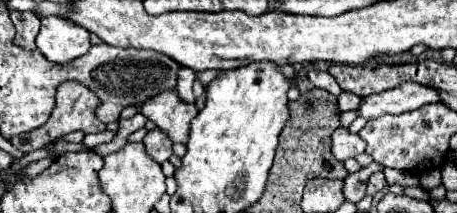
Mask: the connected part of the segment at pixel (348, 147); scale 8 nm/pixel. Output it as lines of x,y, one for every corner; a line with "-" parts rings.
339,127
331,135
331,151
339,161
345,161
345,159
351,159
351,157
363,153
365,145
363,145
363,139
359,135
351,133
345,127

